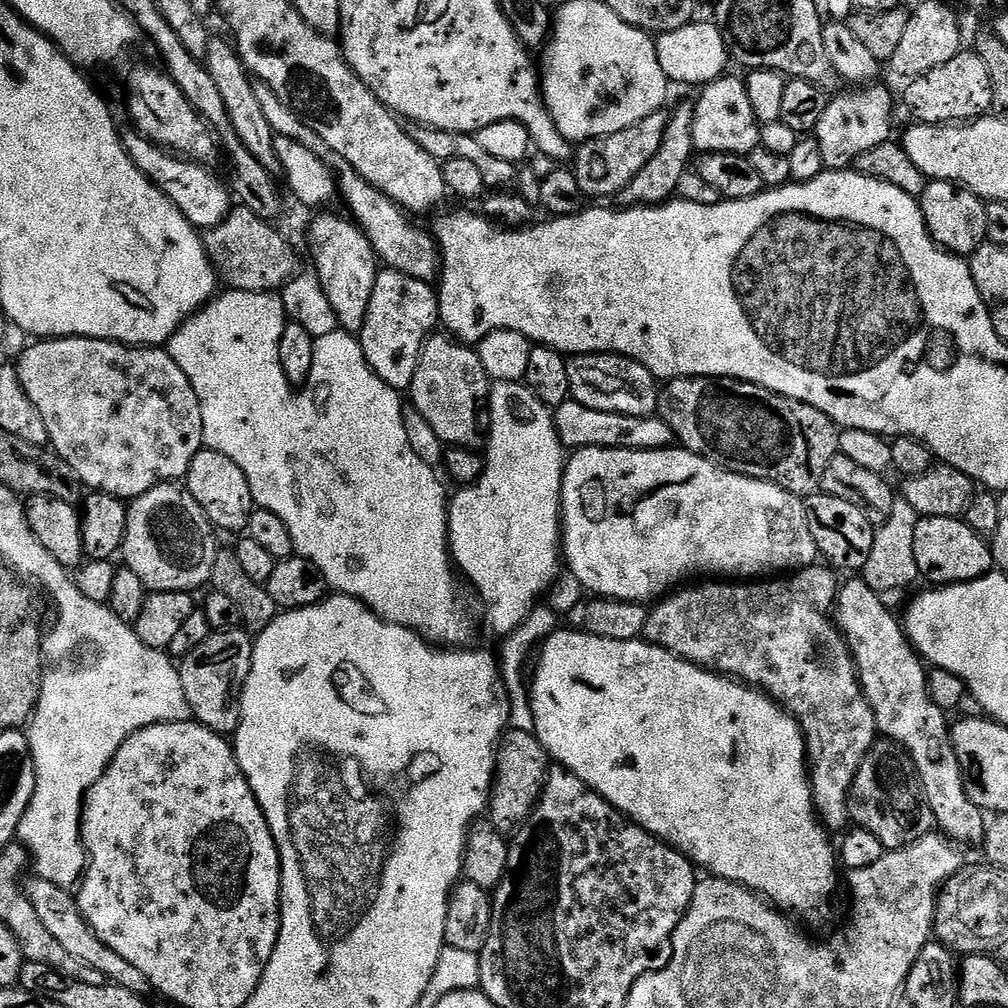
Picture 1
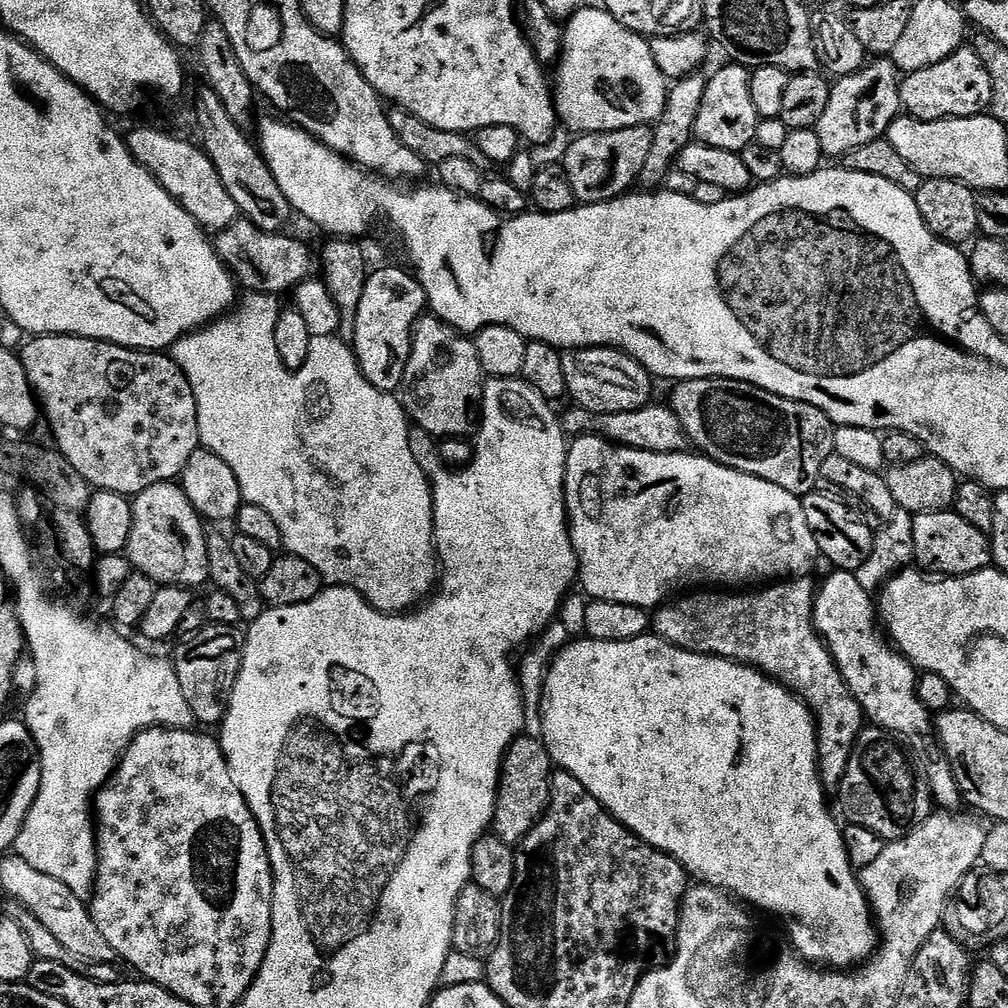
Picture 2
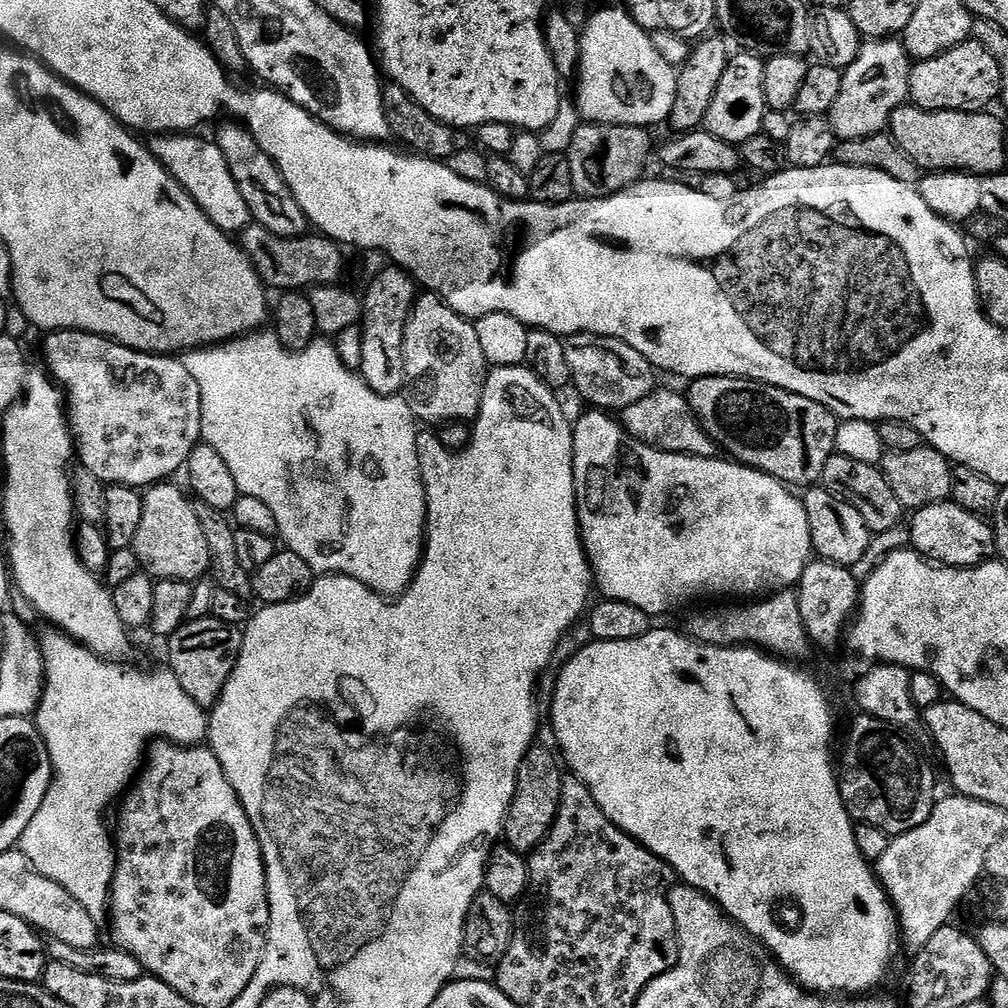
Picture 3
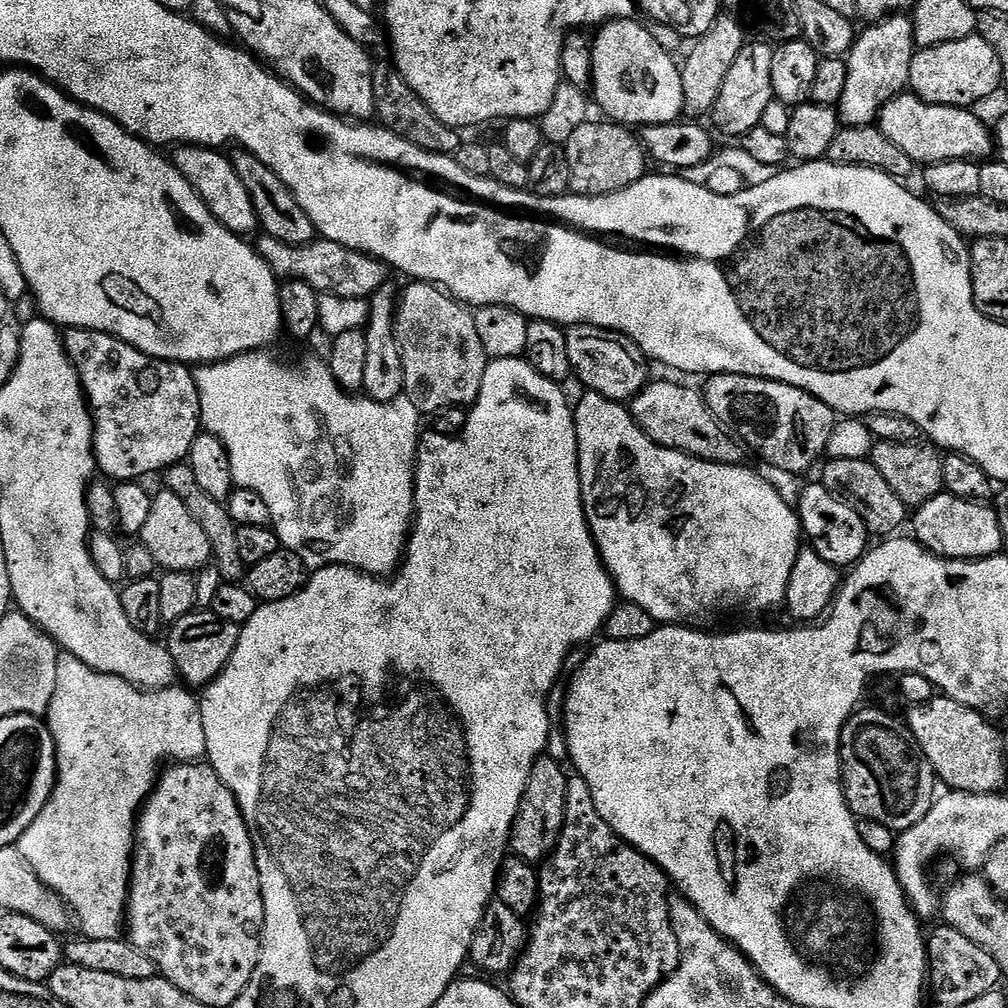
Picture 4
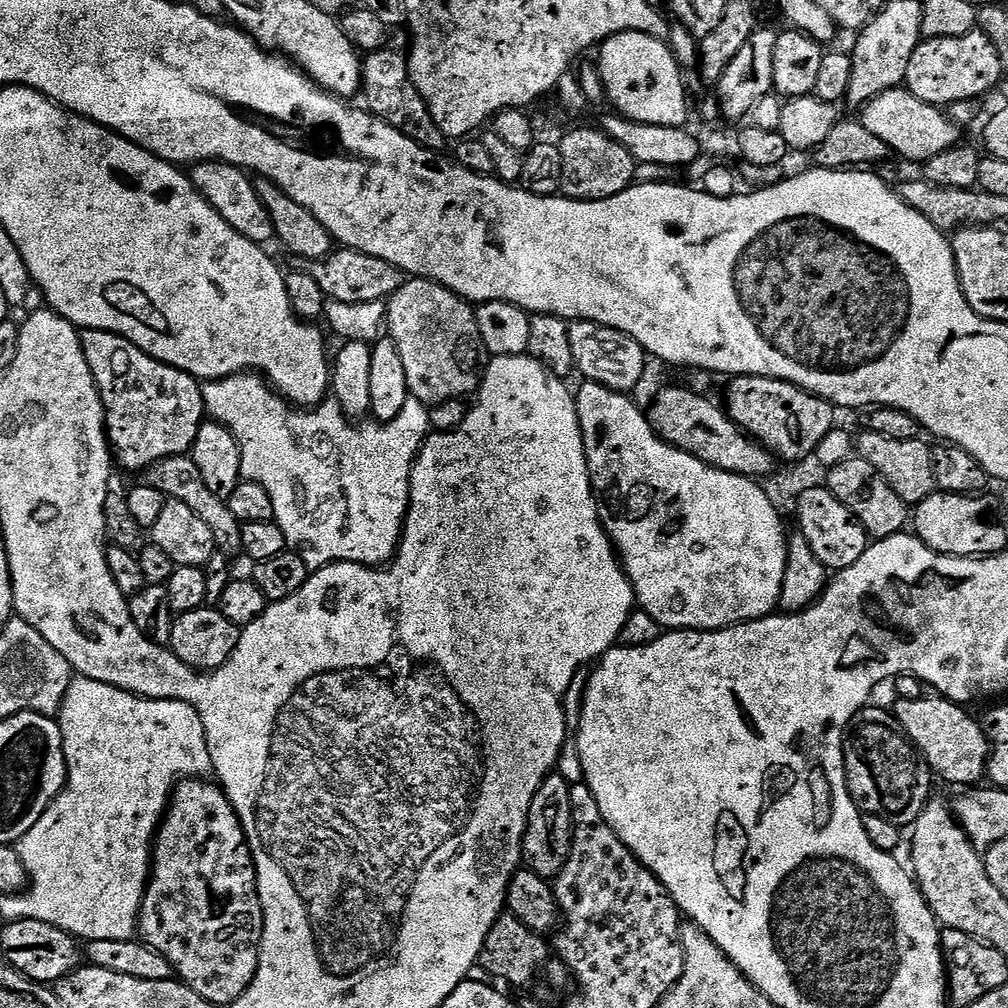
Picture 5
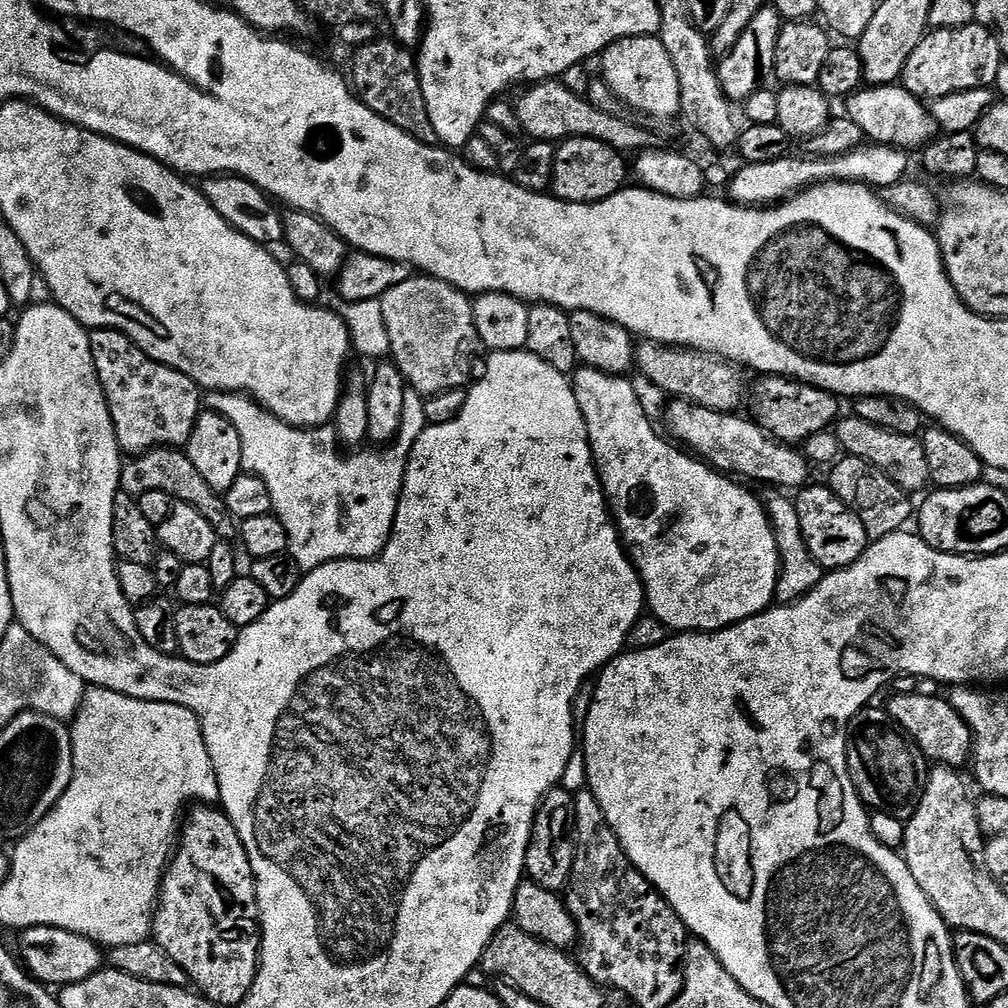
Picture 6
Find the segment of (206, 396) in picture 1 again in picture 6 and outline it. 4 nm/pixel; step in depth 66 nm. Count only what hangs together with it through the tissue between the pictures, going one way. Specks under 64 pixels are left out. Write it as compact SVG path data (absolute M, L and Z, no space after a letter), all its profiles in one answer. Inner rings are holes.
M405 391L402 426L396 439L387 446L372 450L376 452L356 450L346 454L350 456L343 456L344 452L338 447L336 432L332 426L291 428L245 393L214 392L207 397L206 404L211 411L222 414L226 422L232 423L234 430L238 430L238 438L242 438L244 472L266 482L272 499L272 511L280 519L282 526L286 526L287 555L292 557L301 573L307 574L318 566L335 560L375 560L384 549L398 514L398 502L412 447L429 425L424 413L425 401L420 393Z

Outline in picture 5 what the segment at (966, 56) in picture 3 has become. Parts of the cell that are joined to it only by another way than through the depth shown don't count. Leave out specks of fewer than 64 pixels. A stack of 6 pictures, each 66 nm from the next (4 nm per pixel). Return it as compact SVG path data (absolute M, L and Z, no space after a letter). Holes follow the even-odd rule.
M975 30L962 37L934 37L921 39L910 54L910 66L906 66L904 84L914 98L927 104L951 106L967 100L979 101L1002 79L998 50L984 33Z

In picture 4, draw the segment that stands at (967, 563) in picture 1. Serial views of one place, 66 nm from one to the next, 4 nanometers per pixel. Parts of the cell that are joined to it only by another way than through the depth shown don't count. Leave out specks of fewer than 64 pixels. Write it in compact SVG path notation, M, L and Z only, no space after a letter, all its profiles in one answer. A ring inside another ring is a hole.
M951 494L935 496L920 505L911 517L910 528L911 524L920 545L946 560L984 560L988 556L1001 555L1003 548L1000 547L1006 544L995 507Z

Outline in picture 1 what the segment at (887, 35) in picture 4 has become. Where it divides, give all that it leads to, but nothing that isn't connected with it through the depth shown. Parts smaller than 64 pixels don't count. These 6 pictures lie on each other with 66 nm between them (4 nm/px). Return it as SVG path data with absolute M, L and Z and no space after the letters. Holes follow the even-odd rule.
M880 82L856 86L852 92L841 91L828 101L822 118L818 118L814 137L821 146L824 167L828 170L848 170L856 159L870 150L889 143L892 136L892 92Z

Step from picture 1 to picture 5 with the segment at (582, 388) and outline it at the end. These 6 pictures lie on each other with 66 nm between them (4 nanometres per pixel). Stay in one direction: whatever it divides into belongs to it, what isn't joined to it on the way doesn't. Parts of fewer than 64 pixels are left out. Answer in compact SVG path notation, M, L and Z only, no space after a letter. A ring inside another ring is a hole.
M574 320L568 325L570 350L574 350L575 371L584 375L585 381L601 384L615 392L631 393L632 387L644 376L644 348L634 338L614 330L610 326L595 324L589 320Z

